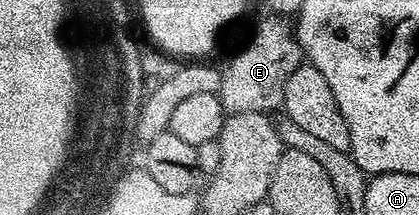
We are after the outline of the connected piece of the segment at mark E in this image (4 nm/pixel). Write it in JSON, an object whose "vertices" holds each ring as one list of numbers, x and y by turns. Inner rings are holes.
{"vertices":[[265,16,258,22,250,43,222,70,218,99,227,115,240,112,274,112,282,104,288,76,300,65,304,55,295,27,285,17]]}

